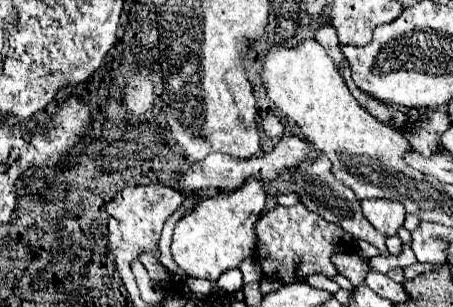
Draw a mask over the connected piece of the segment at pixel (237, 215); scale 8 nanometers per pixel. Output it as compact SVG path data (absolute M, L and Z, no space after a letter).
M248 179L240 189L232 193L220 193L216 197L208 197L200 201L190 213L186 213L174 229L172 237L172 259L178 267L194 279L208 279L218 281L218 277L238 267L242 259L250 257L256 247L256 233L254 223L264 207L266 195L256 179Z

